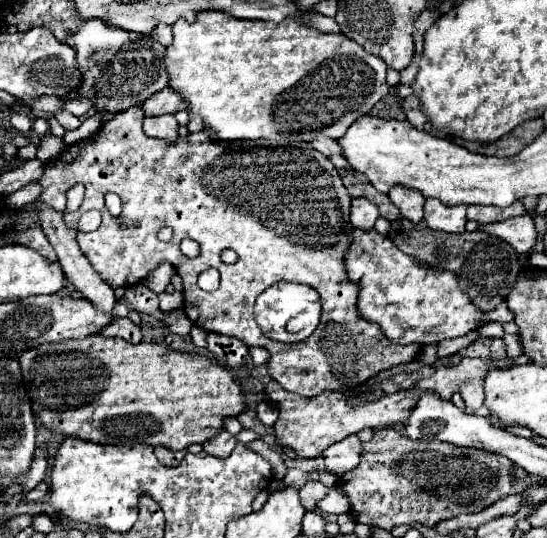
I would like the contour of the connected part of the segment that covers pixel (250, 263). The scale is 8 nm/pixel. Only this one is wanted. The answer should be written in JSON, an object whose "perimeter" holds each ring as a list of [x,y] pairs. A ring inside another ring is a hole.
{"perimeter":[[[131,107],[131,109],[127,109],[127,111],[119,113],[119,115],[115,115],[113,119],[103,121],[101,131],[97,131],[93,137],[83,139],[83,141],[79,141],[79,143],[71,145],[67,151],[63,151],[63,153],[61,153],[61,157],[59,157],[59,159],[49,161],[49,163],[45,165],[45,173],[43,173],[43,177],[37,181],[39,185],[43,185],[43,187],[45,187],[45,191],[41,193],[41,197],[39,197],[39,199],[41,199],[43,203],[53,205],[57,211],[61,211],[61,213],[65,215],[65,223],[67,223],[67,227],[77,229],[77,223],[79,223],[79,219],[81,219],[81,215],[83,215],[85,211],[91,211],[91,209],[101,211],[101,215],[103,215],[101,227],[99,227],[97,231],[91,231],[91,233],[77,231],[77,243],[79,243],[79,247],[81,247],[83,255],[89,259],[89,263],[95,267],[95,271],[101,275],[101,279],[103,279],[103,281],[107,281],[113,289],[115,289],[115,287],[125,287],[125,285],[129,287],[129,285],[141,283],[141,281],[147,277],[147,273],[149,273],[149,271],[153,271],[153,269],[155,269],[163,259],[165,259],[165,261],[169,261],[169,263],[177,269],[179,277],[183,279],[183,295],[185,295],[185,303],[191,303],[184,306],[184,312],[187,317],[195,323],[197,327],[201,327],[201,329],[205,329],[205,331],[213,331],[213,333],[221,333],[221,335],[237,337],[237,339],[241,339],[247,347],[265,347],[265,349],[271,353],[271,359],[269,359],[269,363],[267,363],[267,367],[269,367],[269,375],[271,375],[271,377],[273,377],[273,379],[275,379],[275,381],[277,381],[285,391],[299,393],[299,395],[303,395],[303,397],[317,397],[317,395],[321,395],[323,391],[347,391],[347,389],[353,389],[353,387],[357,387],[357,385],[365,383],[371,375],[377,375],[379,371],[383,371],[383,369],[391,369],[391,367],[401,365],[401,363],[411,363],[411,361],[415,361],[415,359],[421,355],[421,347],[423,347],[423,345],[411,343],[411,345],[403,345],[403,347],[399,347],[399,345],[395,345],[395,343],[387,341],[387,337],[383,335],[381,327],[379,327],[379,325],[375,325],[375,323],[367,323],[367,321],[359,315],[359,311],[357,311],[357,295],[359,295],[359,287],[357,287],[355,283],[351,283],[351,281],[349,281],[347,271],[345,271],[345,255],[347,255],[347,249],[349,249],[349,245],[351,245],[351,233],[353,233],[353,227],[351,227],[351,221],[349,221],[351,197],[349,197],[347,189],[343,187],[343,183],[341,183],[341,177],[339,177],[337,169],[333,167],[333,163],[331,163],[325,155],[321,155],[319,151],[315,151],[315,149],[313,149],[313,147],[309,147],[309,145],[307,145],[307,147],[261,147],[261,145],[255,145],[255,147],[227,145],[227,147],[223,147],[223,145],[215,143],[215,141],[209,137],[209,133],[207,133],[207,131],[189,133],[187,137],[177,139],[177,141],[151,139],[151,137],[147,137],[147,135],[143,133],[143,117],[145,117],[145,115],[143,115],[143,109],[141,109],[141,107]],[[75,183],[83,183],[83,185],[85,185],[85,199],[83,199],[81,207],[79,207],[75,213],[65,213],[65,193],[67,193],[67,189],[71,189]],[[107,193],[117,193],[117,195],[121,197],[123,211],[121,211],[121,215],[119,215],[119,217],[109,215],[109,211],[107,211],[107,207],[105,207],[105,195],[107,195]],[[135,221],[139,221],[141,225],[139,225],[139,227],[133,227],[133,223],[135,223]],[[161,227],[171,227],[171,229],[173,229],[173,239],[171,239],[169,243],[161,243],[161,241],[157,239],[157,233],[159,233],[159,229],[161,229]],[[183,237],[191,237],[191,239],[195,239],[195,241],[199,243],[199,247],[201,247],[199,257],[189,259],[189,257],[185,257],[185,255],[181,253],[179,243],[181,243],[181,239],[183,239]],[[223,249],[233,249],[233,251],[239,255],[239,261],[237,261],[235,265],[227,265],[227,263],[223,263],[223,261],[221,261],[221,251],[223,251]],[[209,267],[215,267],[215,269],[219,269],[219,271],[221,271],[221,285],[219,285],[217,293],[205,293],[205,291],[201,291],[201,289],[197,287],[197,277],[199,277],[205,269],[209,269]],[[279,281],[305,283],[305,285],[313,287],[313,289],[319,293],[319,297],[321,297],[321,305],[323,305],[323,313],[321,313],[321,327],[317,327],[317,329],[315,329],[315,333],[311,333],[307,339],[303,339],[303,341],[299,341],[299,343],[279,343],[279,341],[271,341],[271,339],[267,339],[267,337],[259,331],[259,327],[257,327],[257,323],[255,323],[255,319],[253,319],[253,305],[255,305],[257,295],[261,295],[267,287],[271,287],[273,283],[279,283]]]}

